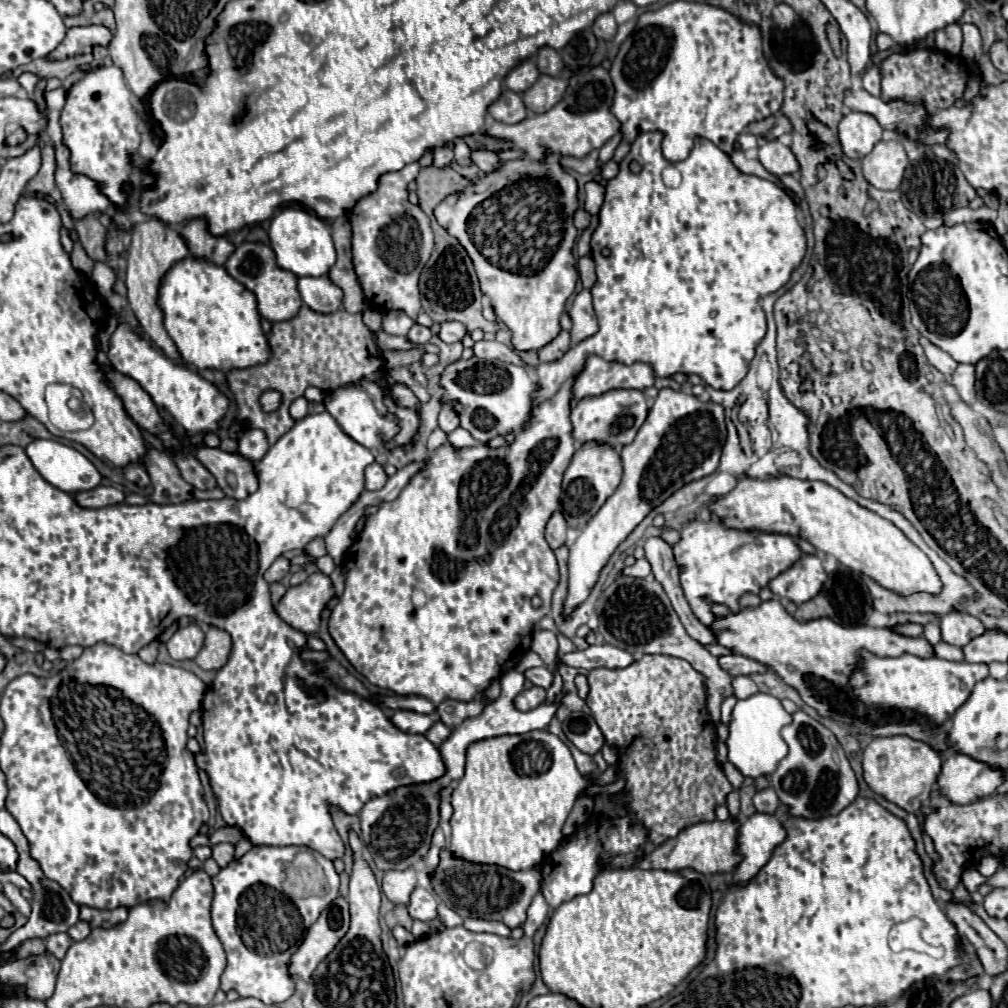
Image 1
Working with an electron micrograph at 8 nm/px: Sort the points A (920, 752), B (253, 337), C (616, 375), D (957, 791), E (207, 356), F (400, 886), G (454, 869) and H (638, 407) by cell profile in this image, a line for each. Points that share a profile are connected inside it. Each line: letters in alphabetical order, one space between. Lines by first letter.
A
B E
C
D
F
G
H

